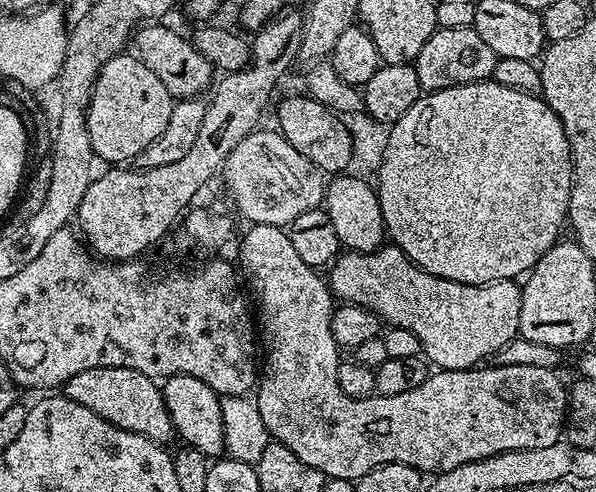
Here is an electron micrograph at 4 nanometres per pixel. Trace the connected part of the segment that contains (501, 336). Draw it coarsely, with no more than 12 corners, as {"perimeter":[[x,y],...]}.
{"perimeter":[[393,245],[339,254],[328,286],[416,333],[443,371],[518,335],[522,288],[448,281]]}

